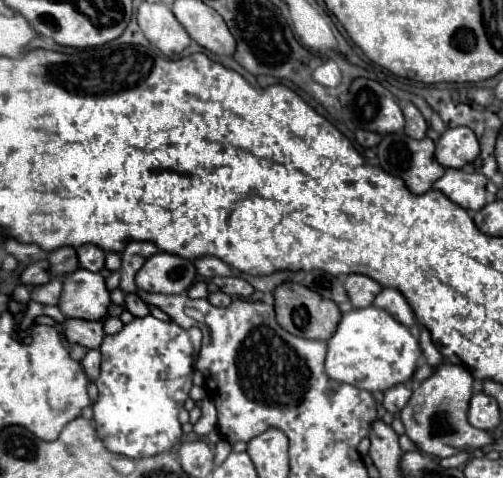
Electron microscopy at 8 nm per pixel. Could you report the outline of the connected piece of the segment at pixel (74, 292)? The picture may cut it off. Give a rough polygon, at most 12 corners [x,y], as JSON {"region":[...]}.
{"region":[[79,268],[63,280],[65,318],[101,322],[109,290],[99,272]]}

